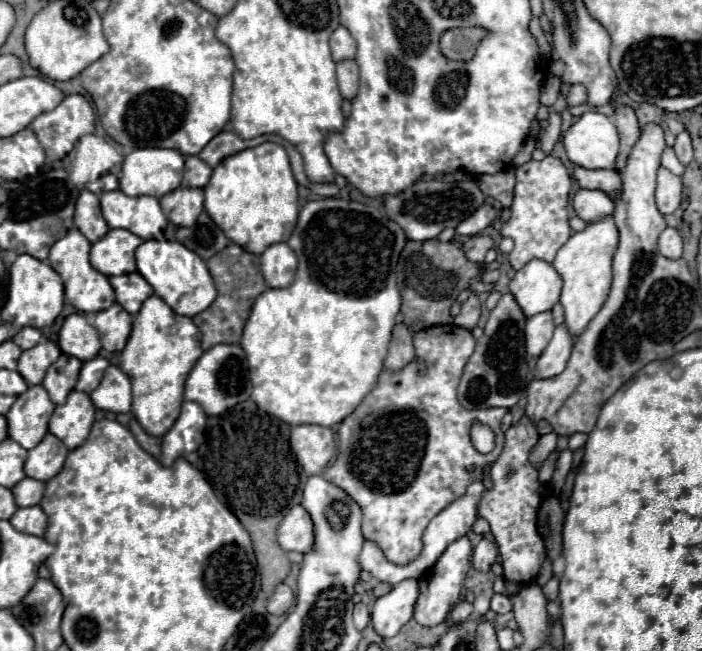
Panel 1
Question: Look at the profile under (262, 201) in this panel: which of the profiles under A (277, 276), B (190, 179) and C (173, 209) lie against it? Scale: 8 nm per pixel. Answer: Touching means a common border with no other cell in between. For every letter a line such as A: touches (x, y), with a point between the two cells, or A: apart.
A: touches (271, 245)
B: touches (209, 178)
C: touches (203, 199)

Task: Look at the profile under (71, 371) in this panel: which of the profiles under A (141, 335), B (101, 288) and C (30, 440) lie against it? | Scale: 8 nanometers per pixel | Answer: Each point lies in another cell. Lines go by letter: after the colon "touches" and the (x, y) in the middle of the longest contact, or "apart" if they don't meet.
A: apart
B: apart
C: touches (48, 395)

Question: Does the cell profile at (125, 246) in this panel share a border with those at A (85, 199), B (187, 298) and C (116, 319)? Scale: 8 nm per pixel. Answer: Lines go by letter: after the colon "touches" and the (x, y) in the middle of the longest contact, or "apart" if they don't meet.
A: touches (100, 237)
B: touches (134, 255)
C: apart

